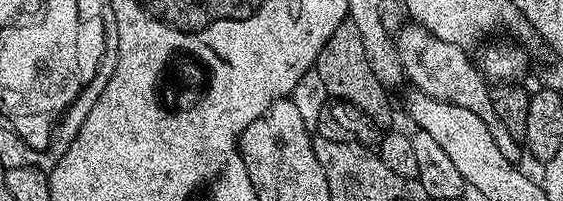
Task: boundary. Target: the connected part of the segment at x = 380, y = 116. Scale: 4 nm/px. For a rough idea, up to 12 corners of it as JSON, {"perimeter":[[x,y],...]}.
{"perimeter":[[341,21],[314,69],[329,97],[394,125],[388,89],[369,66],[361,33]]}

